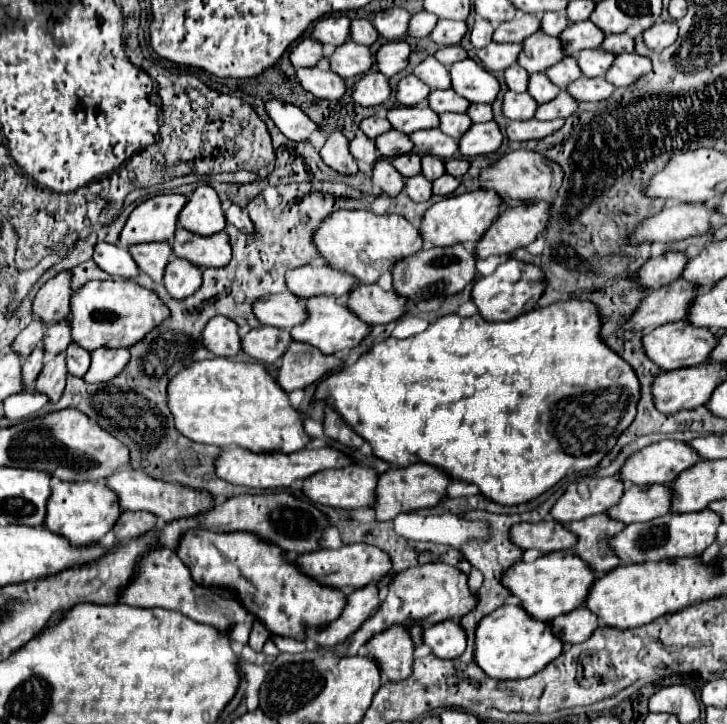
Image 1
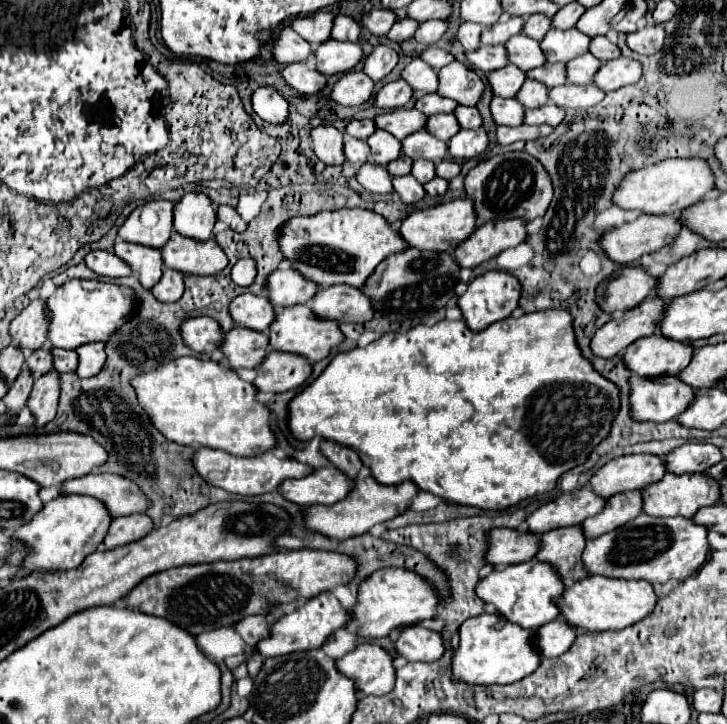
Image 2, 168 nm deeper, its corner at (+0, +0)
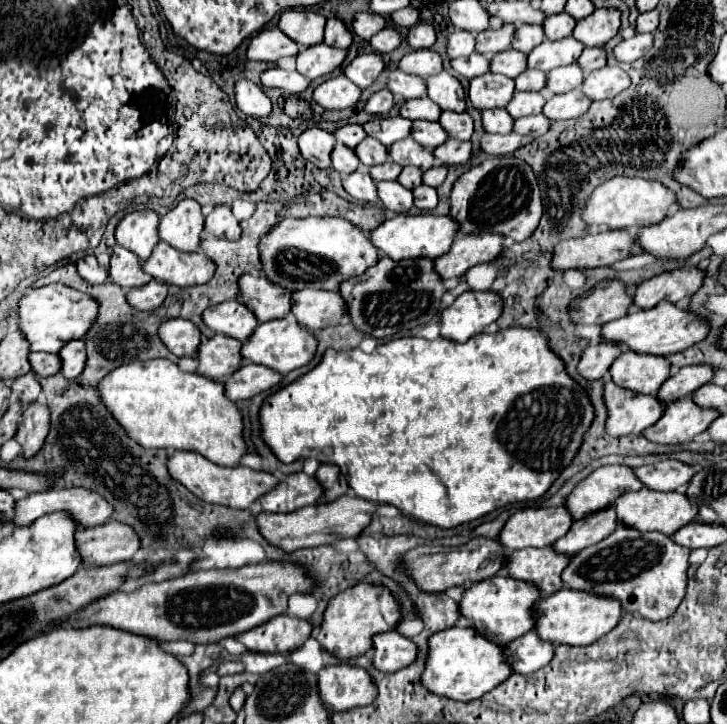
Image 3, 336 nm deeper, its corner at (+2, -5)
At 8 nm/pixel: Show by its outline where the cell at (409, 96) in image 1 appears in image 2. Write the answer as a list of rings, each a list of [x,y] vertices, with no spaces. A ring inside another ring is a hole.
[[[395,80],[385,84],[377,96],[375,96],[375,106],[383,108],[383,110],[393,110],[393,108],[403,108],[409,100],[413,98],[413,90],[411,86],[407,86],[407,82]]]

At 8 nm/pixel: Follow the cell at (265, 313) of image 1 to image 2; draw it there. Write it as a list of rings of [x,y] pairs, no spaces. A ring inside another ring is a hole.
[[[241,294],[231,302],[229,310],[237,324],[257,332],[267,332],[271,322],[275,320],[275,308],[271,306],[271,302],[267,302],[267,296]]]

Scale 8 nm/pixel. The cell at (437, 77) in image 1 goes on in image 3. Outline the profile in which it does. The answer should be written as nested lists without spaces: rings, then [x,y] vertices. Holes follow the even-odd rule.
[[[397,69],[389,73],[387,89],[389,89],[393,95],[403,97],[405,101],[407,101],[407,99],[425,97],[425,93],[427,93],[425,79],[419,79],[419,77],[415,77],[415,75],[407,75],[407,73],[397,71]]]

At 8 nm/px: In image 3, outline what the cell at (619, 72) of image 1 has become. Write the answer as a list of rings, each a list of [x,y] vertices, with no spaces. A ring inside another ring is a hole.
[[[603,67],[599,71],[593,71],[585,75],[581,91],[591,99],[591,101],[601,101],[619,95],[623,89],[629,87],[629,75],[621,71],[619,67]]]

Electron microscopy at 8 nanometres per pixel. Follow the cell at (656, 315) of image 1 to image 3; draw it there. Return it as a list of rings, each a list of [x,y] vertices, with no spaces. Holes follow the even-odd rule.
[[[613,343],[589,345],[581,355],[577,373],[587,381],[597,381],[609,371],[611,363],[619,357],[619,353],[621,353],[621,347]]]

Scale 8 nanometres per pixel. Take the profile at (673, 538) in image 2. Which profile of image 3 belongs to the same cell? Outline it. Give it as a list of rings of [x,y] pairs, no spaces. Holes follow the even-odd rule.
[[[617,527],[597,545],[577,553],[561,577],[569,589],[617,599],[627,613],[649,621],[663,621],[677,611],[685,597],[689,553],[687,547],[677,547],[663,533],[641,533],[629,527]]]

